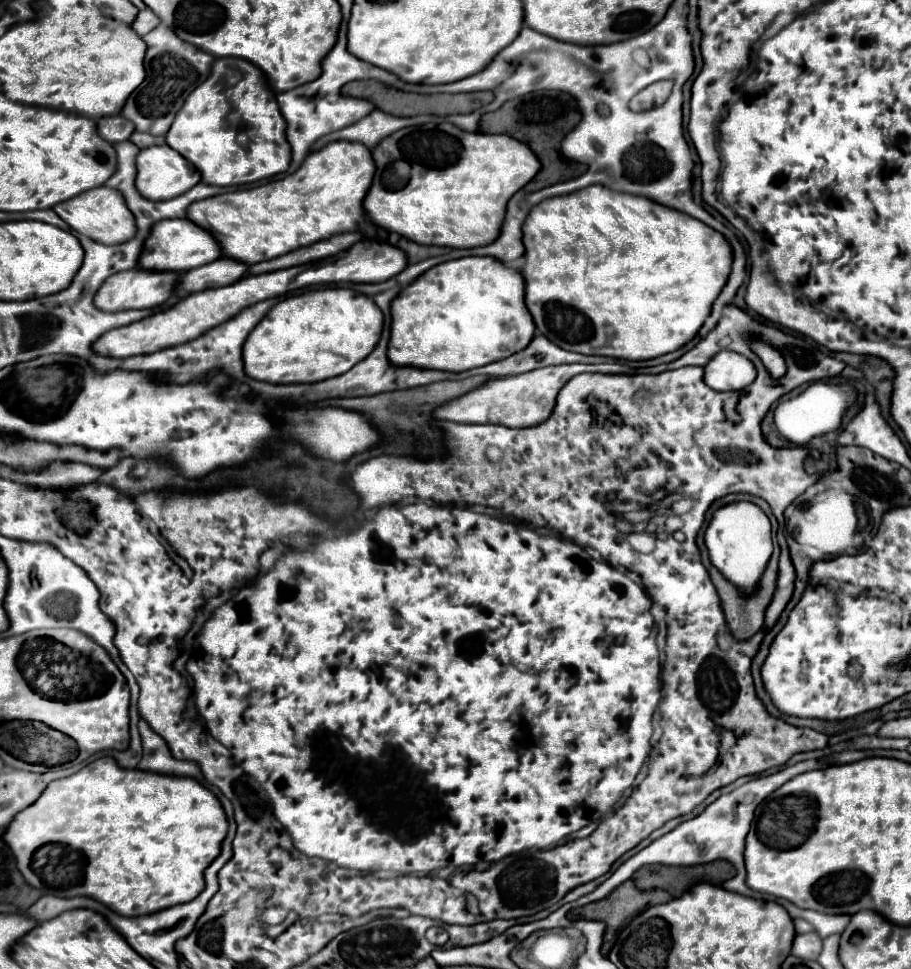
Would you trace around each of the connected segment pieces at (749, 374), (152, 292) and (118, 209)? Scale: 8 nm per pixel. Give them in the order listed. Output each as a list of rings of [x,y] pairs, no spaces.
[[[720,351],[704,367],[704,383],[714,391],[740,391],[756,379],[752,361],[734,351]]]
[[[138,267],[130,269],[130,271],[114,273],[96,291],[94,307],[100,309],[100,311],[110,311],[110,313],[126,311],[126,309],[152,309],[152,307],[158,307],[174,293],[176,279],[178,279],[178,273],[146,271],[146,269],[138,269]]]
[[[106,185],[84,191],[82,195],[76,195],[74,199],[68,199],[66,203],[58,203],[54,205],[54,211],[78,233],[98,241],[98,243],[106,243],[106,245],[116,245],[116,243],[124,243],[128,239],[132,239],[136,235],[136,221],[134,215],[130,215],[122,193],[114,191]]]

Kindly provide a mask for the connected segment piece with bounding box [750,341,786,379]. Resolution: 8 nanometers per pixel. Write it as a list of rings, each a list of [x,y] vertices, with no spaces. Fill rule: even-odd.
[[[752,341],[750,347],[762,359],[762,363],[764,363],[764,367],[772,379],[780,379],[786,373],[786,363],[784,363],[780,351],[774,351],[770,345],[758,343],[758,341]]]

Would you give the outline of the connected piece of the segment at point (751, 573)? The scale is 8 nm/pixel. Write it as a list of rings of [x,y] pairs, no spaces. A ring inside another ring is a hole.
[[[730,503],[714,513],[706,529],[706,545],[714,567],[718,567],[718,571],[722,571],[722,575],[726,575],[730,583],[738,583],[738,587],[754,587],[772,555],[770,519],[754,503]]]

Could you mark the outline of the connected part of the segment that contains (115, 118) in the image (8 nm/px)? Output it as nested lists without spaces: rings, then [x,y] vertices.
[[[112,115],[112,117],[98,119],[98,133],[100,133],[100,123],[102,123],[102,137],[110,143],[126,141],[134,133],[134,123],[130,123],[122,115]]]

